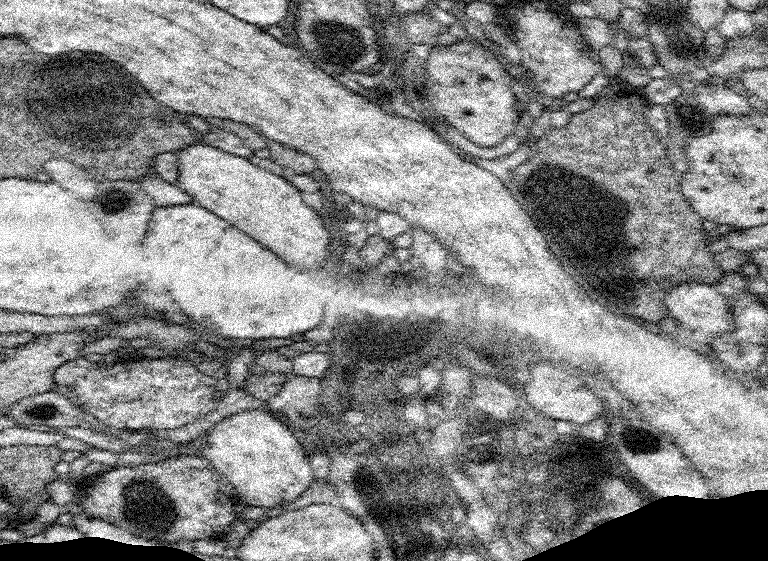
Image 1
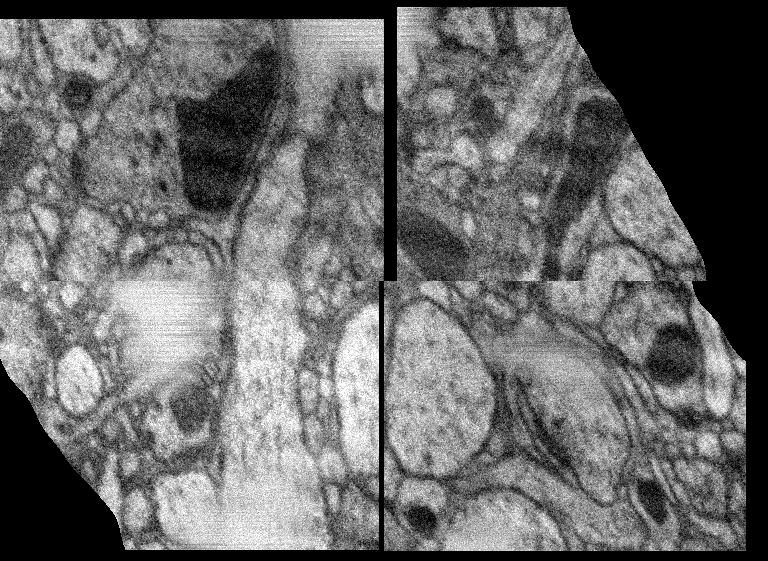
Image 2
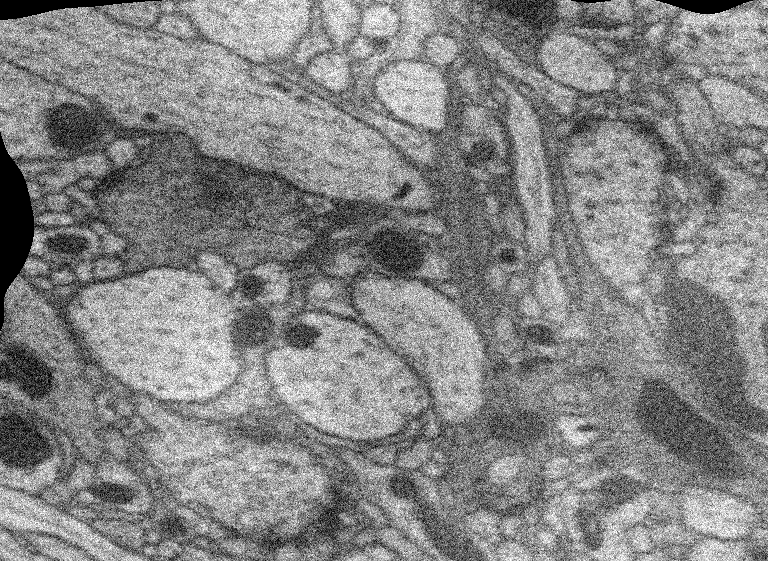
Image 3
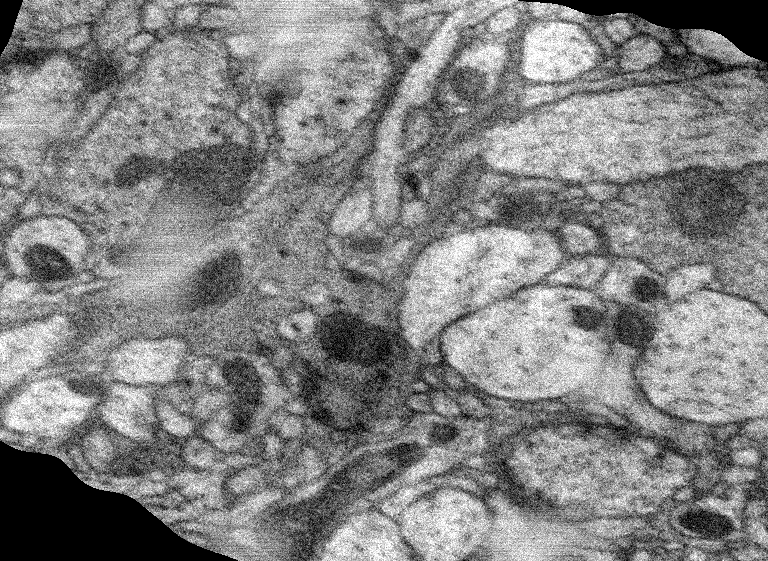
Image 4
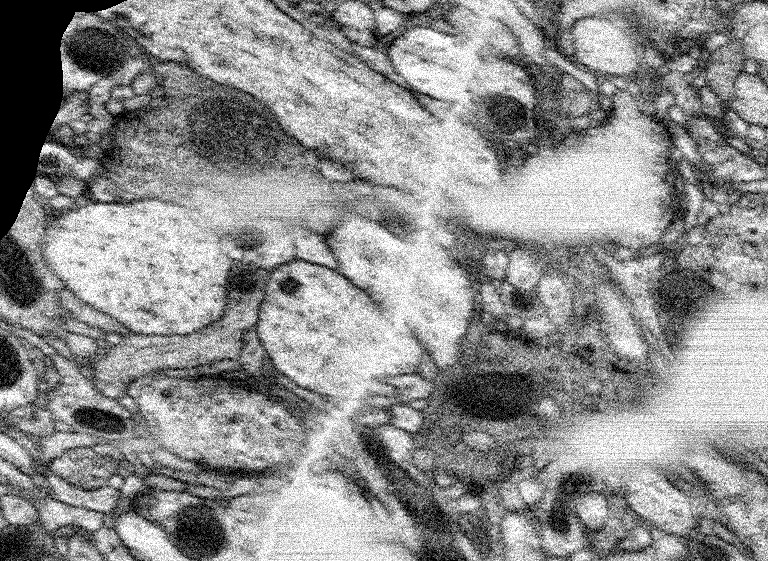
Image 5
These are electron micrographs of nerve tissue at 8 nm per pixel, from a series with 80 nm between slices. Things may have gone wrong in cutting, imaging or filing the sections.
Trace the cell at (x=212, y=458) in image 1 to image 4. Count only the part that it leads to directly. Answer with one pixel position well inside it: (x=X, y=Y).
(x=448, y=527)

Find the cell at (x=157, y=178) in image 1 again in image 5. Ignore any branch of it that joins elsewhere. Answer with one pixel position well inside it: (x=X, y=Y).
(x=310, y=247)

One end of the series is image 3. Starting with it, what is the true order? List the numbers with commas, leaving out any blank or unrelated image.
3, 4, 5, 2, 1

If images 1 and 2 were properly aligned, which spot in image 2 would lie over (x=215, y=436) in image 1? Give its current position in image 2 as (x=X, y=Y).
(x=578, y=332)

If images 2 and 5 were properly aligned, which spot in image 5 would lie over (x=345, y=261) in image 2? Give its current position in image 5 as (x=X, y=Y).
(x=533, y=340)

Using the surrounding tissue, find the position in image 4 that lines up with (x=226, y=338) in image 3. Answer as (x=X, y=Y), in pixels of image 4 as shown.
(x=652, y=344)

